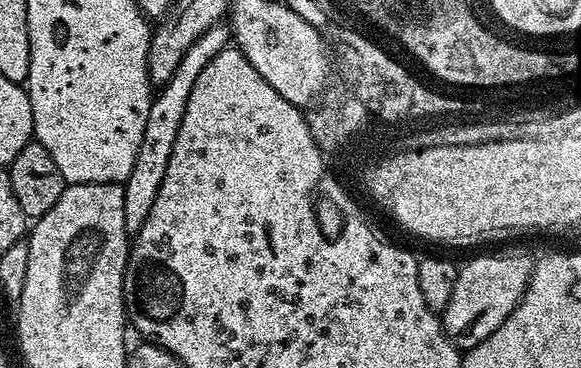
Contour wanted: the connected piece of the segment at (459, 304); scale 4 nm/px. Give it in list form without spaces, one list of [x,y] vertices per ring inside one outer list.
[[[478,256],[459,267],[456,287],[440,319],[447,338],[460,350],[475,348],[487,340],[516,310],[530,281],[534,260],[526,256]]]

